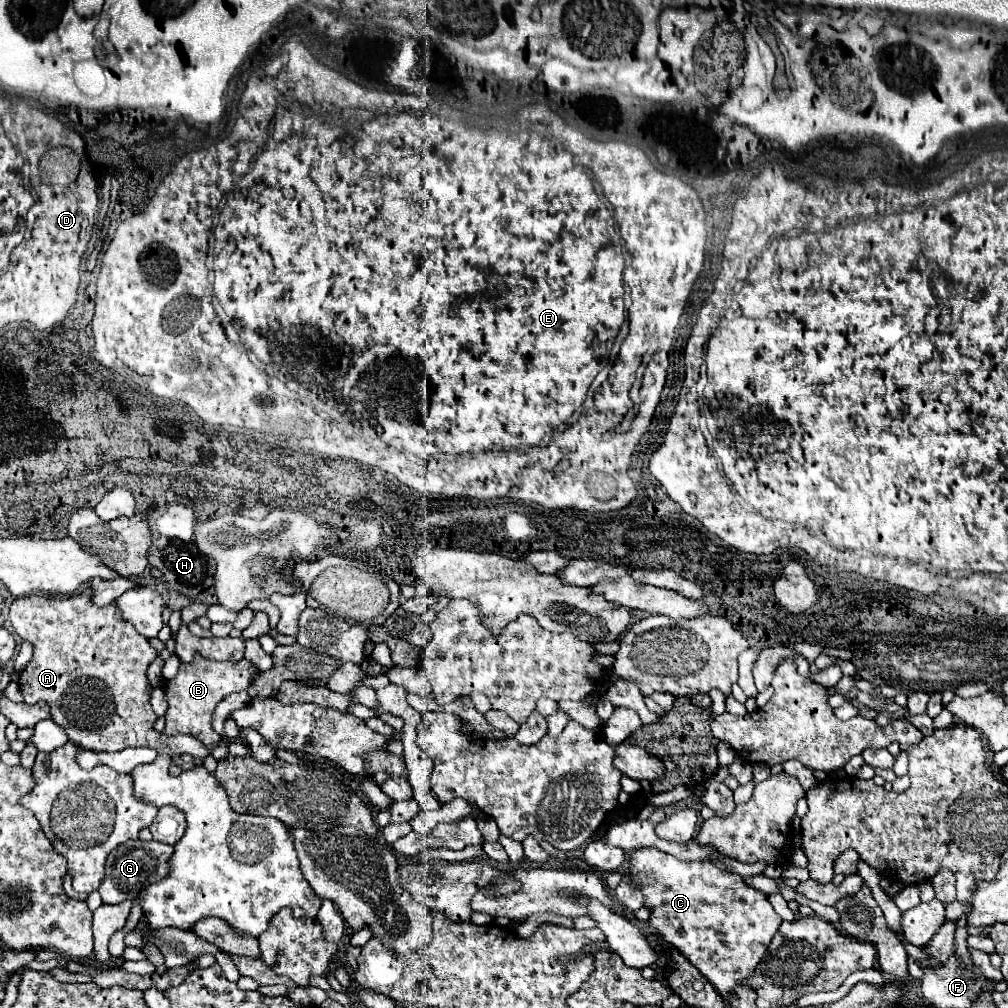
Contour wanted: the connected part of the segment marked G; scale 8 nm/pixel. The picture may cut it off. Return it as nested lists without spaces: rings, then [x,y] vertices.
[[[131,840],[121,844],[121,848],[115,848],[107,858],[107,876],[99,888],[99,894],[105,904],[119,904],[123,900],[135,900],[141,890],[145,890],[149,884],[155,884],[169,876],[169,858],[173,856],[173,846],[141,840]]]

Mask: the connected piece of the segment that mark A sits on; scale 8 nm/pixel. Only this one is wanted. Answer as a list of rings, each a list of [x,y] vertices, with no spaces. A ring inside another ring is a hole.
[[[83,588],[81,592],[65,600],[45,600],[45,596],[23,596],[11,604],[9,620],[15,634],[23,640],[31,640],[35,646],[31,662],[19,676],[19,688],[23,692],[25,702],[49,702],[51,718],[67,732],[69,740],[73,740],[81,748],[95,752],[117,752],[129,746],[147,746],[157,750],[159,756],[189,754],[193,756],[193,760],[197,760],[197,766],[201,766],[205,756],[209,756],[209,748],[205,748],[197,738],[185,734],[165,736],[153,730],[155,714],[149,704],[153,686],[147,680],[147,668],[157,658],[157,652],[151,648],[145,636],[141,636],[129,622],[121,620],[119,608],[115,604],[97,606],[91,602],[91,598],[93,590]]]

